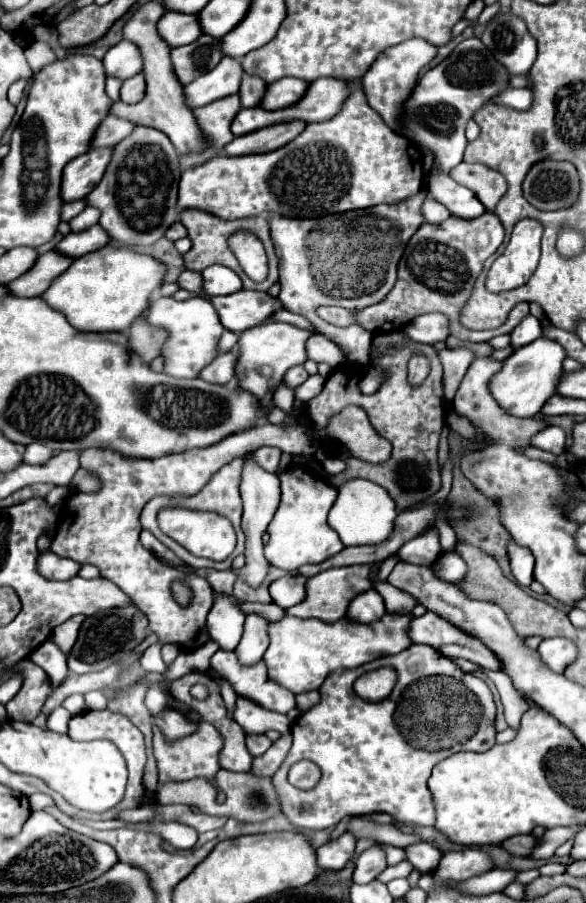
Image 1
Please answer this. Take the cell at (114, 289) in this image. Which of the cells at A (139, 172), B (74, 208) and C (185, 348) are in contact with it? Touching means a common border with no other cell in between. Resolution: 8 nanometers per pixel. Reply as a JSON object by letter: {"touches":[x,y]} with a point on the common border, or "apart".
{"A":{"touches":[124,245]},"B":"apart","C":{"touches":[149,304]}}

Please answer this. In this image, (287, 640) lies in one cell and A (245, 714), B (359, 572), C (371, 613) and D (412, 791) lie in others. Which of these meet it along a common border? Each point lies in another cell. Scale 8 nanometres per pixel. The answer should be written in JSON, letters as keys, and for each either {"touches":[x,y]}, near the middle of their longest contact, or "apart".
{"A":"apart","B":{"touches":[315,618]},"C":{"touches":[363,622]},"D":{"touches":[363,664]}}

